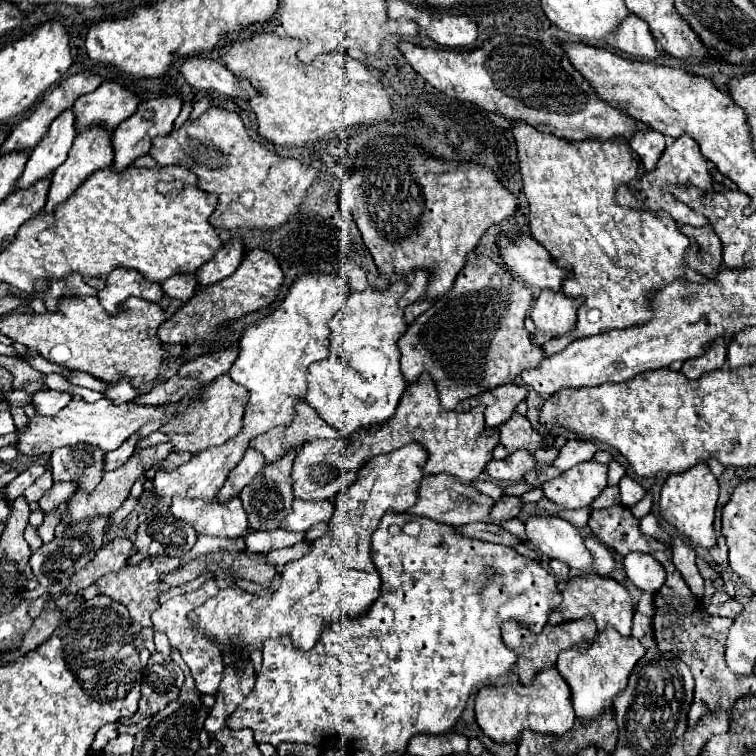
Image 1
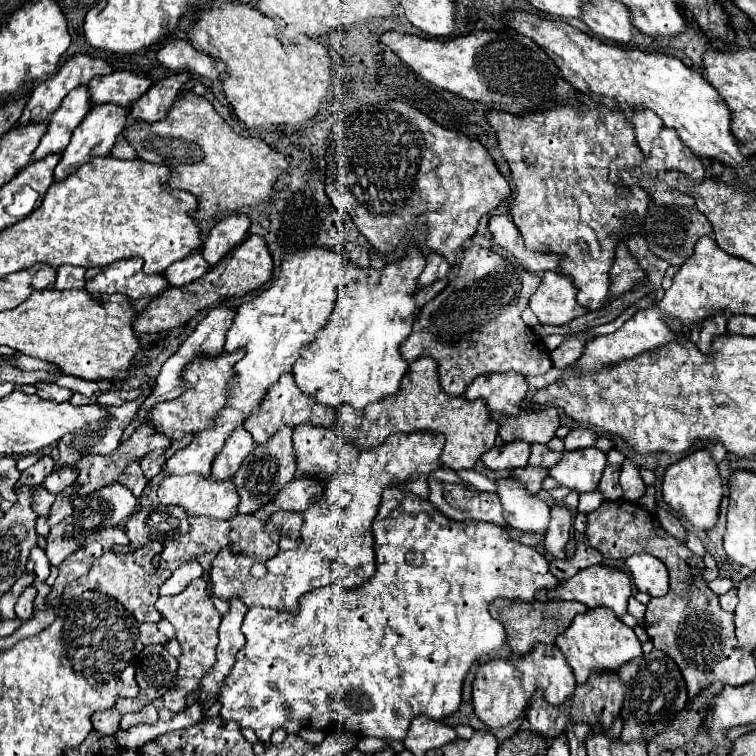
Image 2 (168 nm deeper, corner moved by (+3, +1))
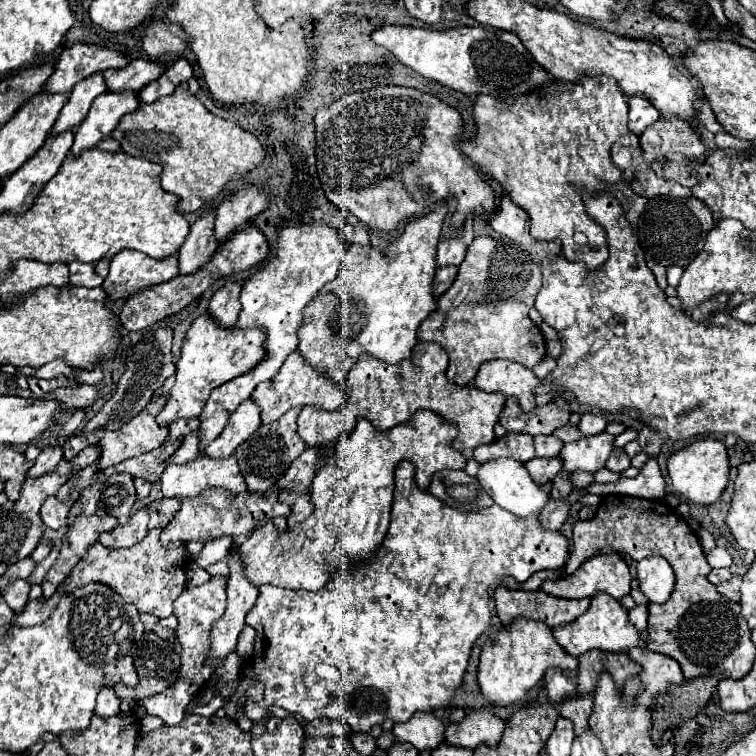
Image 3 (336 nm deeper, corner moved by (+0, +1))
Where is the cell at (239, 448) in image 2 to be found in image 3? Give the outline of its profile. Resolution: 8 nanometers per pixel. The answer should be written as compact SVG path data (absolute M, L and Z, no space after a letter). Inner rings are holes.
M248 398L246 402L242 402L230 416L226 428L222 430L220 438L216 438L206 450L204 454L208 454L210 458L226 458L232 456L236 446L240 446L240 442L248 440L254 430L260 426L260 408Z

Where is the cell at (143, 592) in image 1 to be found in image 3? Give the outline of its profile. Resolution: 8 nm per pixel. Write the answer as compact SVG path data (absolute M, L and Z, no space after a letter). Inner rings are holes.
M154 528L146 534L144 540L130 548L106 548L100 542L94 542L84 558L72 568L72 574L58 586L58 590L48 600L30 600L24 612L16 618L14 626L36 626L44 622L58 606L60 598L84 584L90 582L104 582L116 594L120 594L128 604L136 606L140 612L154 614L158 618L168 618L174 610L174 600L186 588L186 566L188 566L188 552L186 544L176 540L170 544L160 544L160 528Z

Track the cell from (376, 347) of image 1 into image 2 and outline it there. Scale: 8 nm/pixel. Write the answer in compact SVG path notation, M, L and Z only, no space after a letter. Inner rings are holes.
M413 246L407 250L405 258L383 270L361 270L347 262L339 298L325 330L303 350L293 366L293 378L307 396L333 410L343 404L363 410L399 390L399 382L409 366L401 358L399 346L411 334L415 314L419 312L413 294L423 268L425 258Z

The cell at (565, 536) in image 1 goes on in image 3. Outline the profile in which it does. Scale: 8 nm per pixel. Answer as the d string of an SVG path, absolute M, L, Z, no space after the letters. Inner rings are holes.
M496 458L492 462L482 464L478 474L476 474L476 480L480 482L480 486L490 494L490 498L498 506L502 506L502 508L506 508L512 514L522 516L522 518L540 512L544 508L544 504L548 502L548 494L538 488L538 484L530 478L530 474L524 468L524 464L516 462L514 458Z

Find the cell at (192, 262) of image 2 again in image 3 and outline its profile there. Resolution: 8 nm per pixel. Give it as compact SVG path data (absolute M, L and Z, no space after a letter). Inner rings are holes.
M214 210L204 212L198 220L190 226L190 234L180 246L178 262L180 274L192 274L202 264L208 262L210 254L218 248L218 240L214 236Z

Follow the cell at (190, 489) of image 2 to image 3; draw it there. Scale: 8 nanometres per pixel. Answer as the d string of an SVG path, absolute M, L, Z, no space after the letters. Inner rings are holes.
M206 454L198 456L196 460L190 460L186 464L170 464L162 472L162 494L166 498L190 498L192 494L198 494L206 488L226 488L232 494L240 494L246 488L244 476L236 464L234 456L228 458L210 458Z

